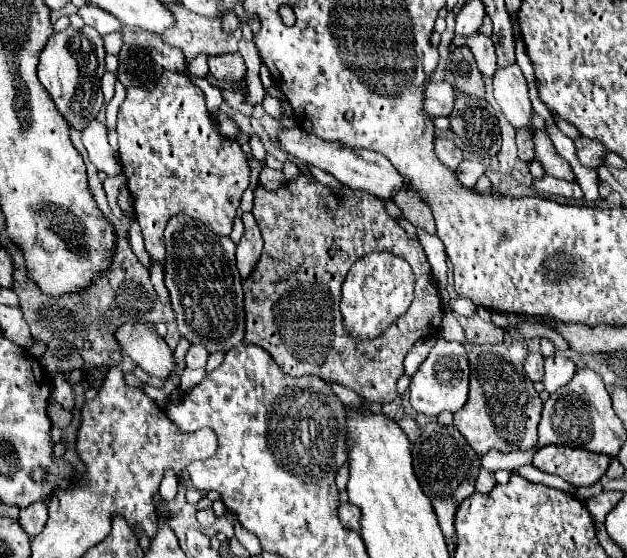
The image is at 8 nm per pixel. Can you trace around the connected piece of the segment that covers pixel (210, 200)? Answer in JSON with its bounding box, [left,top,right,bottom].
[117,72,249,266]

